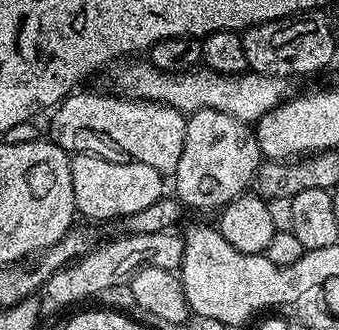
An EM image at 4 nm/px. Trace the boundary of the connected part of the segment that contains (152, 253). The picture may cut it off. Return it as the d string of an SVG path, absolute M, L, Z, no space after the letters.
M168 231L155 234L132 234L122 235L116 241L111 241L108 245L92 248L74 263L66 268L59 269L45 286L45 294L55 305L75 305L78 301L83 301L86 297L95 297L98 293L103 293L106 289L111 289L114 285L126 282L136 273L138 269L143 269L147 265L161 267L162 269L178 270L183 264L183 237L175 231Z

